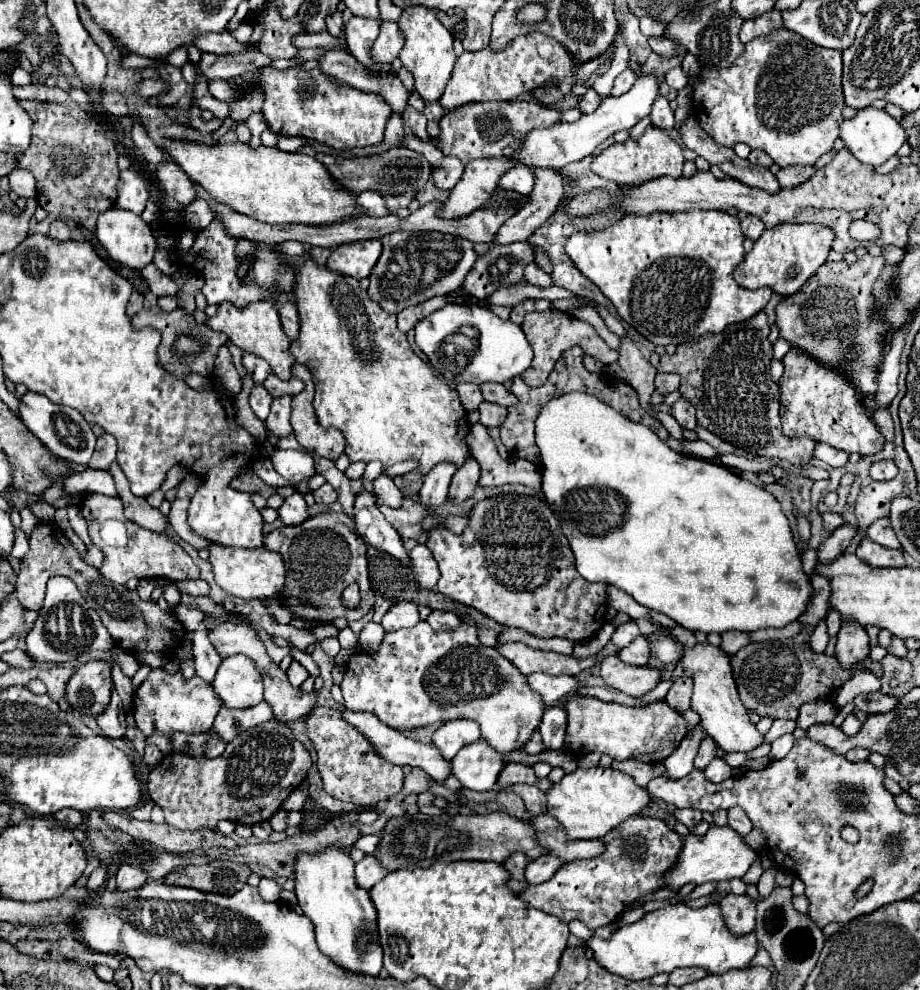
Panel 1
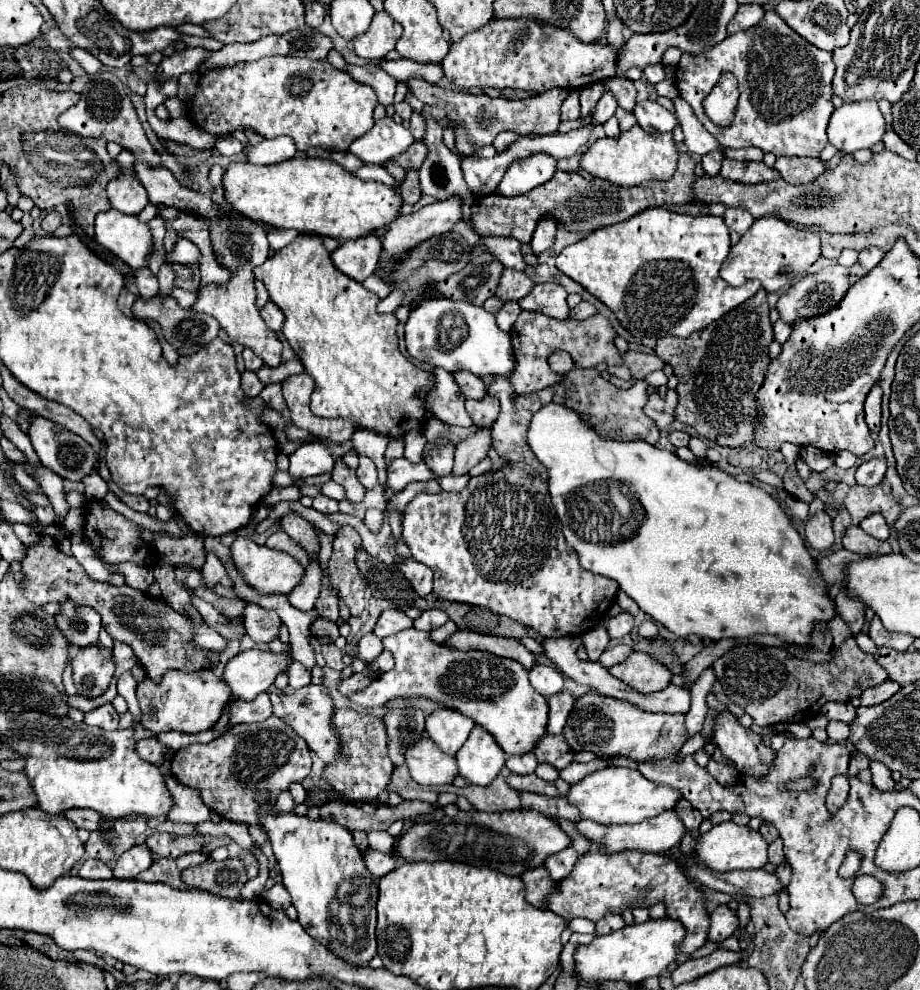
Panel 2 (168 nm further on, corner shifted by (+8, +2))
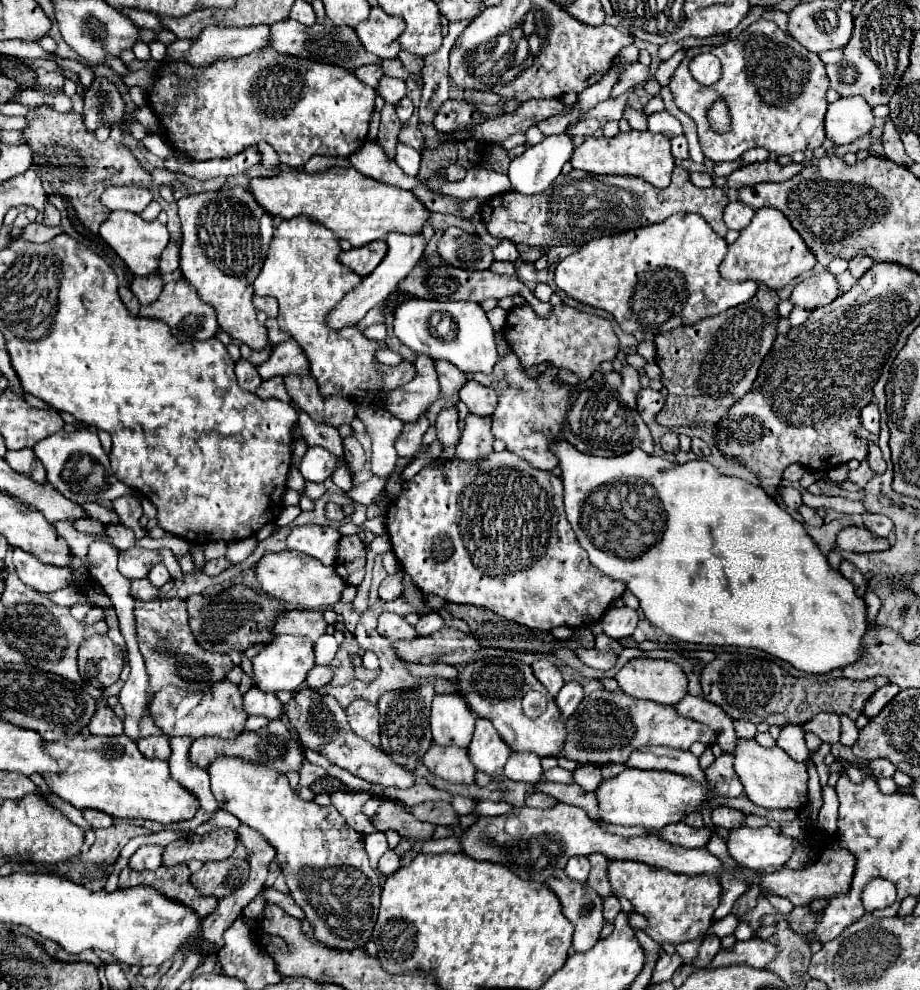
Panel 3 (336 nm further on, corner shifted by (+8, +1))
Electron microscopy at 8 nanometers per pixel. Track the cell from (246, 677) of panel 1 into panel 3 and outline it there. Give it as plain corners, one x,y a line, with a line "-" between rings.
278,636
270,644
266,644
260,654
252,658
254,684
264,692
276,692
276,690
296,692
304,684
306,670
310,668
312,666
306,666
306,638
296,638
296,636

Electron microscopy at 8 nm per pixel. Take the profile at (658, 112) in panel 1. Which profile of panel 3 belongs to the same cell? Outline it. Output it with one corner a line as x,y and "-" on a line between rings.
662,110
662,112
654,112
648,116
648,132
674,138
674,136
682,134
682,124
678,122
678,118
674,118
666,110

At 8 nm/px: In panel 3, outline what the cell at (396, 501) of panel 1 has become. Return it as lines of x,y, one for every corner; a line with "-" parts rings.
350,436
350,438
344,440
344,458
346,458
346,462
348,462
348,466
350,466
350,470
352,470
354,474
360,472
362,466
366,464
364,450
362,450
360,442
358,442
354,436

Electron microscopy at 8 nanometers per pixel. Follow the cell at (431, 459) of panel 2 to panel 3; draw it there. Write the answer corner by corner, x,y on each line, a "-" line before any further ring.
450,404
446,410
440,412
436,420
436,436
438,442
442,444
444,454
450,452
458,442
460,442
460,430
458,430
458,412

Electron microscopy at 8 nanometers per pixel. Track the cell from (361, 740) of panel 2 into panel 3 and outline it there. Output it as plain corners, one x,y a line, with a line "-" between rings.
354,700
346,708
346,716
350,728
356,736
364,738
372,746
380,746
380,722
378,722
378,708
366,700

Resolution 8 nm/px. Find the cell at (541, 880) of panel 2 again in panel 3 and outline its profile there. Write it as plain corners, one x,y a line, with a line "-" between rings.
558,870
558,876
550,876
546,884
560,900
562,914
574,924
572,948
576,952
590,950
604,926
600,896
588,884
570,882
564,870

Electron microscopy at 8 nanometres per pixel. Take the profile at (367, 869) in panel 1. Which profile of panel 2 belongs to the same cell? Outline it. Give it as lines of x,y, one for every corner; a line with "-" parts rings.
366,849
364,851
364,861
366,861
368,871
374,877
384,877
386,873
390,873
398,865
398,861
394,861
394,857
384,855
380,851
374,851
374,849

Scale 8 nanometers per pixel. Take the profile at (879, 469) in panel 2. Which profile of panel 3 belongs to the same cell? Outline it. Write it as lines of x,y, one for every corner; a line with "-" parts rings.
870,442
870,452
868,452
868,464
876,474
884,474
886,472
886,462
882,458
882,452
876,444

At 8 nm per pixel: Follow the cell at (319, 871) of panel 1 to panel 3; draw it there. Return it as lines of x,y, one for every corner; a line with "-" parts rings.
216,758
208,768
212,792
220,808
234,814
242,824
260,832
270,846
276,848
280,870
286,878
294,902
304,910
306,920
314,928
314,940
332,950
354,950
364,948
372,936
378,906
380,906
380,880
376,870
368,864
362,836
352,830
342,814
334,806
318,806
316,802
300,800
298,794
288,786
286,774
270,770
266,766
254,766
240,758

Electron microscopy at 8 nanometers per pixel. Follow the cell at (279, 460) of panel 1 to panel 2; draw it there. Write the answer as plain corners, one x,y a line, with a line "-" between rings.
322,441
302,445
290,455
290,475
292,477
314,477
332,471
334,459

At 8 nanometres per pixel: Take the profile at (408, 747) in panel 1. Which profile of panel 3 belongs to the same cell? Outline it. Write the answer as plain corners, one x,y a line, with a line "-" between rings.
430,746
430,750
422,756
424,766
438,778
452,784
472,784
474,782
474,766
470,766
466,758
466,748
456,746

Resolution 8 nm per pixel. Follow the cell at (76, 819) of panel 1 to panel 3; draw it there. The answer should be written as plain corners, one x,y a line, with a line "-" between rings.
82,810
82,816
86,818
86,822
98,830
98,828
108,828
114,824
114,818
110,818
108,814
98,814
98,810

